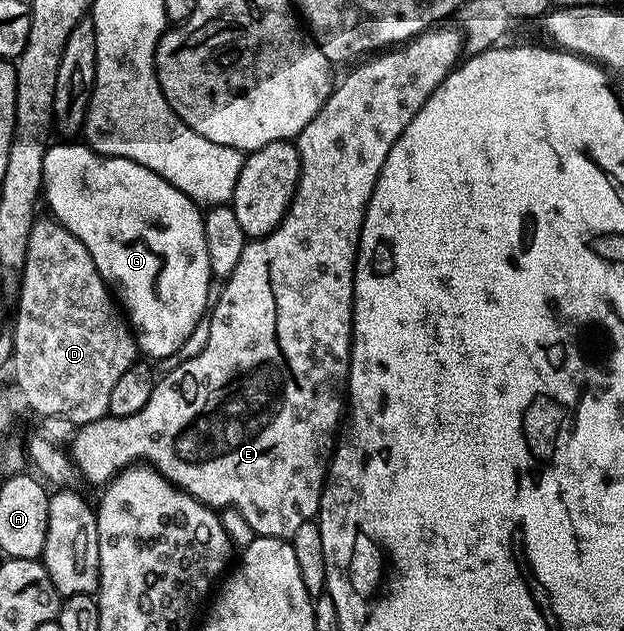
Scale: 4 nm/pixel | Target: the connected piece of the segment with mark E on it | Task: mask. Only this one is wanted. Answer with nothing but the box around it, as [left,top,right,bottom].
[68,53,406,540]

